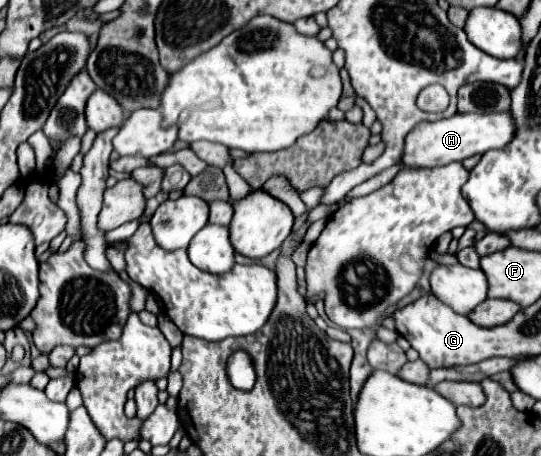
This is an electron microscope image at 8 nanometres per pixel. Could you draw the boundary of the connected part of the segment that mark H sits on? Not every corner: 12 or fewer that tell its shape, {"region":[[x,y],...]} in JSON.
{"region":[[456,112],[418,124],[402,162],[462,162],[508,146],[510,112]]}

